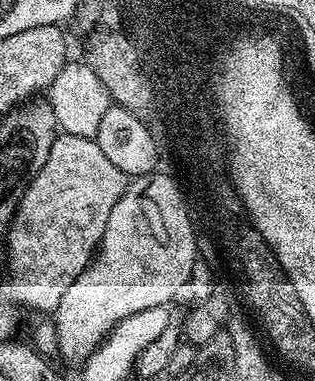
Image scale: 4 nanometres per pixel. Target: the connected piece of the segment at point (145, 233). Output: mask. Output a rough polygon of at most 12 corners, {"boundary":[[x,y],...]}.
{"boundary":[[143,174],[52,321],[82,364],[198,258],[181,185]]}

